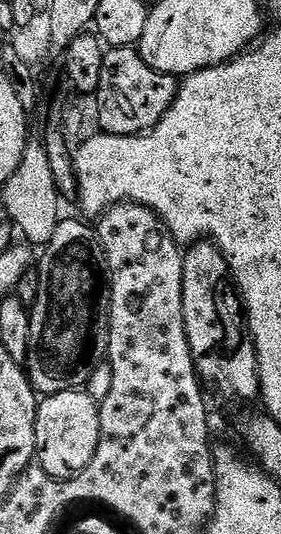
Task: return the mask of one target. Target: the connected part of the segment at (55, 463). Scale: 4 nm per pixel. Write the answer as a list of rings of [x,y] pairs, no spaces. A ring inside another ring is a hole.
[[[85,390],[61,392],[55,396],[47,396],[39,403],[36,418],[36,464],[54,480],[70,480],[73,476],[80,475],[88,466],[88,462],[92,462],[101,437],[102,414],[99,401],[92,399]]]

